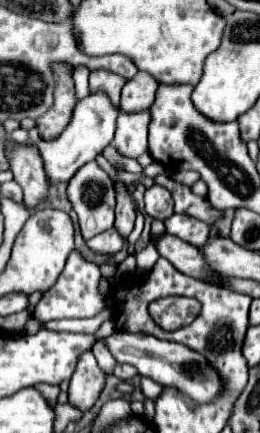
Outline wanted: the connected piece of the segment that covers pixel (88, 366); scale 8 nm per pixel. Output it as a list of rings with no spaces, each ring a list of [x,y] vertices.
[[[83,353],[81,363],[77,365],[77,369],[71,377],[67,403],[77,407],[79,411],[87,413],[95,405],[95,401],[99,399],[99,395],[105,387],[105,379],[107,379],[107,375],[97,365],[93,353]]]

